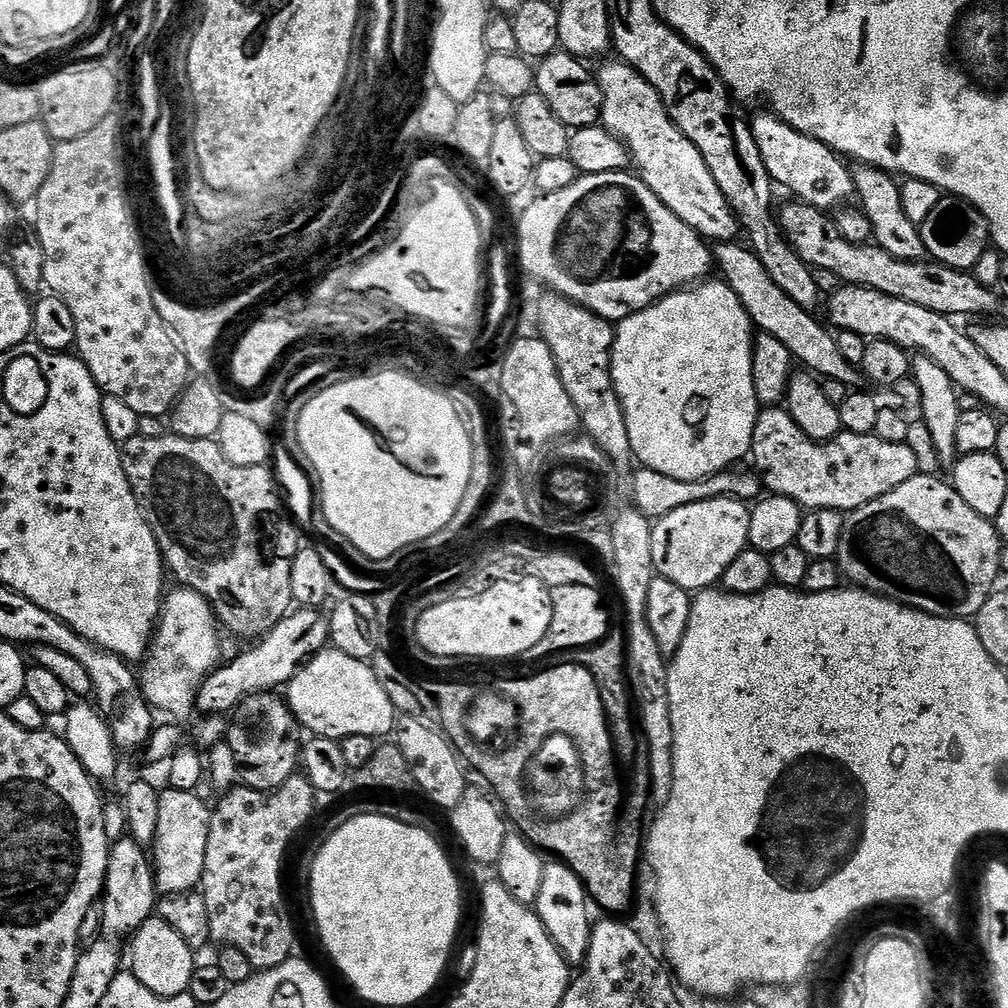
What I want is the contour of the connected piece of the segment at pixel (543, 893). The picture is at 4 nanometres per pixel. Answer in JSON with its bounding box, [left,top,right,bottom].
[534,863,593,966]

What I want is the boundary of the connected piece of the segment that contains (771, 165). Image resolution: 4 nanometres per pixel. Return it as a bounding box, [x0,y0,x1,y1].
[749,113,855,212]

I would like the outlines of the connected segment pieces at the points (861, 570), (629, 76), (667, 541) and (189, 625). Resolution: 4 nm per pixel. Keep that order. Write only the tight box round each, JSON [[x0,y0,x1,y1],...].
[[834,474,1002,620],[598,62,742,244],[652,496,751,594],[138,586,220,716]]

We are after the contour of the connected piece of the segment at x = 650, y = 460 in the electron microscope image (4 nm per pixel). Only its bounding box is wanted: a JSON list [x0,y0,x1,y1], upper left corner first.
[612,282,762,480]

